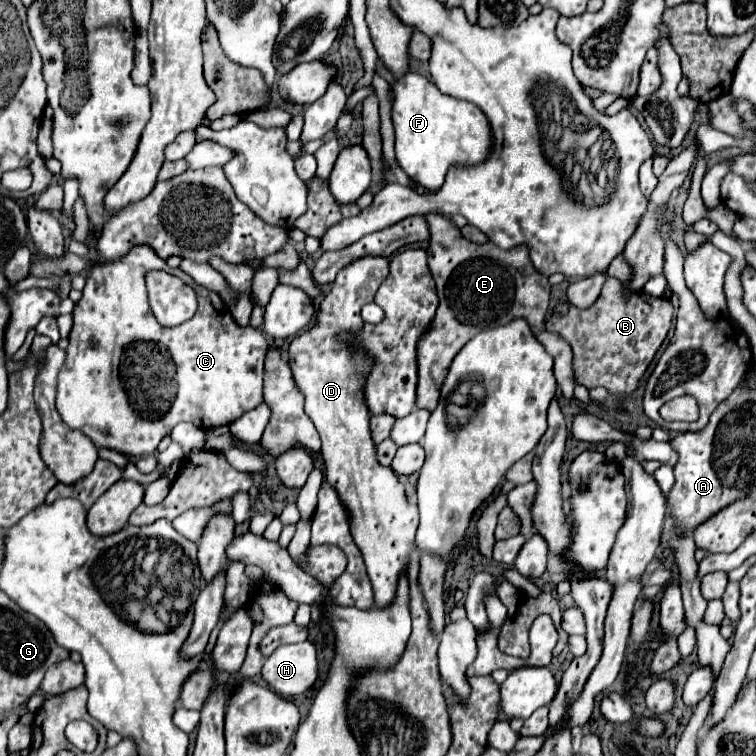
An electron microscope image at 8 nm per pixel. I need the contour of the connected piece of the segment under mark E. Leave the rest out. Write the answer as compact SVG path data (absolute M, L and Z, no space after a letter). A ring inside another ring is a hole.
M425 214L427 226L429 226L429 270L437 284L437 296L439 306L435 312L435 318L427 332L423 332L417 340L417 408L425 408L433 412L439 402L439 390L447 376L447 368L451 366L451 360L471 340L475 334L493 328L509 324L515 318L525 318L539 338L539 342L547 348L547 352L555 360L555 378L559 382L559 388L567 400L573 398L573 352L571 346L559 336L551 334L541 328L547 308L549 308L549 280L539 274L531 260L527 246L517 246L513 250L501 250L493 242L487 244L473 244L465 240L459 234L459 228L449 222L441 214ZM543 332L543 338L541 338Z

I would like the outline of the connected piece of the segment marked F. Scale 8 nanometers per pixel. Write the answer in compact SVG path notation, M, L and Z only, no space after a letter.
M377 62L377 74L385 78L393 88L393 108L391 108L391 120L395 128L395 154L399 166L407 172L409 178L415 178L417 184L421 184L425 190L439 190L445 182L447 168L451 164L477 164L483 162L491 150L491 126L485 118L485 114L471 102L447 96L439 92L439 88L429 82L425 76L407 72L401 78L393 78L393 74L383 66L383 62Z

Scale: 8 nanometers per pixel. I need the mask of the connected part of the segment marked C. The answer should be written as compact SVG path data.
M137 244L125 256L97 262L91 270L87 270L83 298L73 310L73 328L69 334L65 362L57 374L55 396L57 412L69 428L87 434L99 448L111 448L133 456L153 454L163 436L167 436L179 422L191 422L197 428L207 430L231 424L245 412L263 404L263 360L267 352L265 336L253 326L237 326L227 312L223 298L217 292L195 284L179 268L177 276L191 284L197 292L199 310L191 320L175 328L159 326L147 300L145 274L149 270L171 272L165 260L159 258L147 244Z

